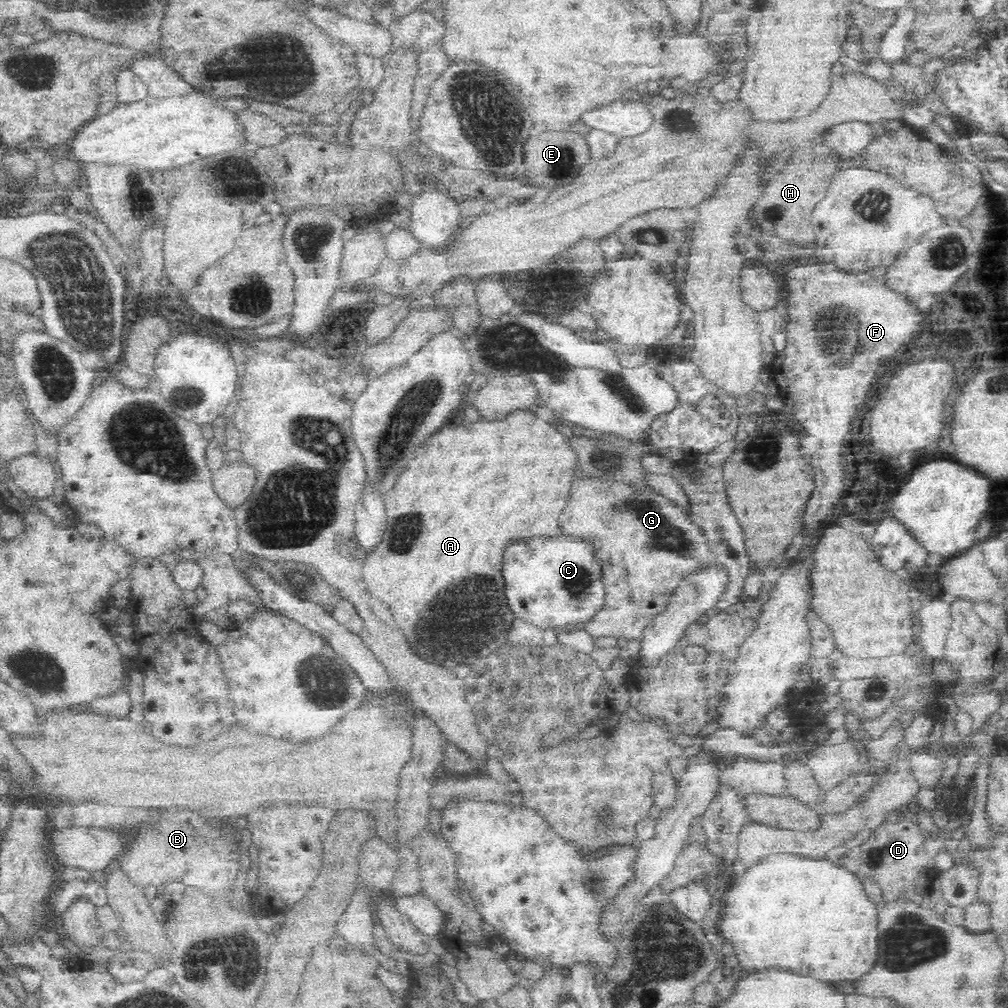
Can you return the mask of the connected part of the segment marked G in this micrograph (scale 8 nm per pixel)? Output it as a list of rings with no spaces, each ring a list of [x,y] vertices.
[[[576,476],[570,488],[568,506],[560,516],[560,526],[566,534],[590,542],[591,550],[594,550],[596,558],[602,564],[602,582],[606,590],[603,605],[586,621],[586,630],[594,636],[594,640],[596,636],[640,639],[654,615],[666,608],[670,593],[679,580],[690,571],[715,562],[712,551],[706,546],[703,532],[687,517],[685,509],[670,497],[657,493],[650,485],[608,480],[597,476]]]

